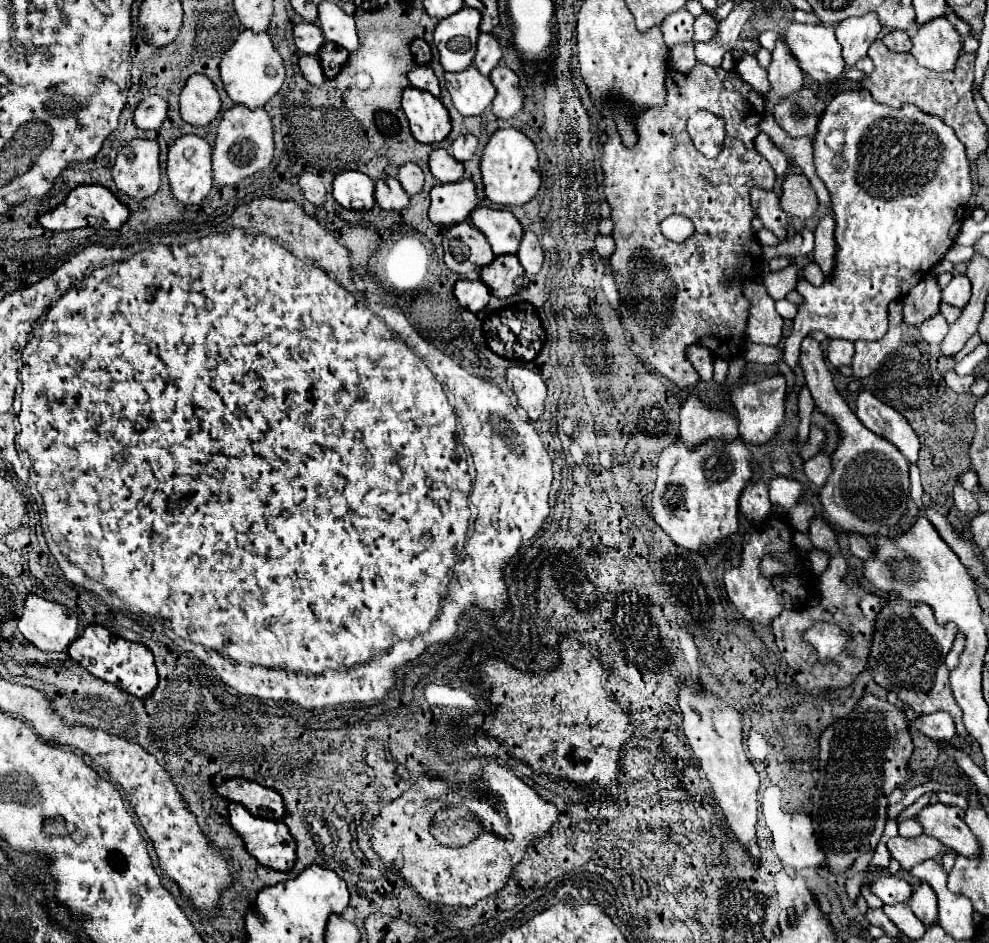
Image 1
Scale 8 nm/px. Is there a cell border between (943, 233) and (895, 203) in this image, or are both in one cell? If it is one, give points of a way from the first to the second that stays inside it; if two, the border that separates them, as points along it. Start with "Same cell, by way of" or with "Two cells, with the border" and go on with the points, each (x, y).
Same cell, by way of (907, 226)

